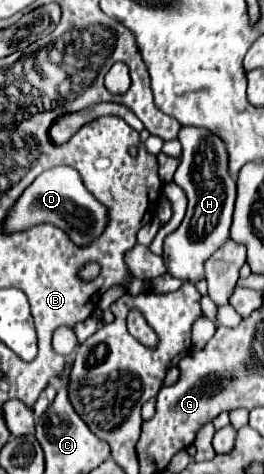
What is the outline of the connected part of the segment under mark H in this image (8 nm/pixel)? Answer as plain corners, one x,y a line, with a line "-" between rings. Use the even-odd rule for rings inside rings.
185,126
179,130
179,142
183,146
183,154
173,182
185,190
189,206
181,226
165,238
163,260
167,274
179,278
181,282
197,284
199,280
205,280
205,260
209,260
209,256
229,240
235,180
227,172
225,146
217,140
217,136
209,136
205,128

